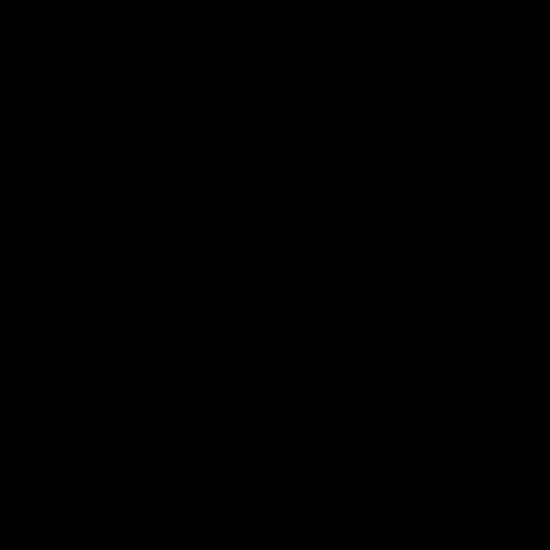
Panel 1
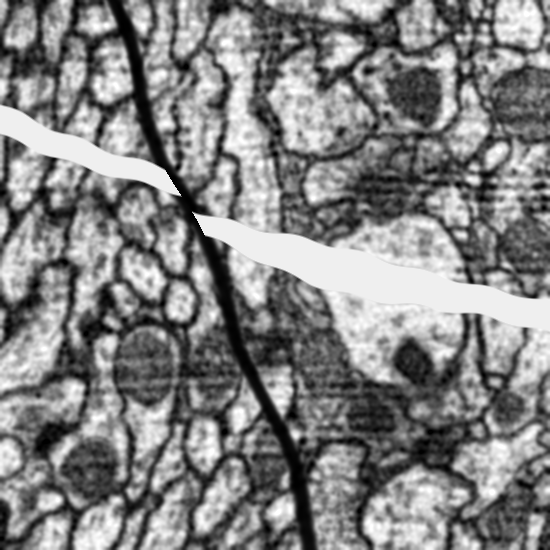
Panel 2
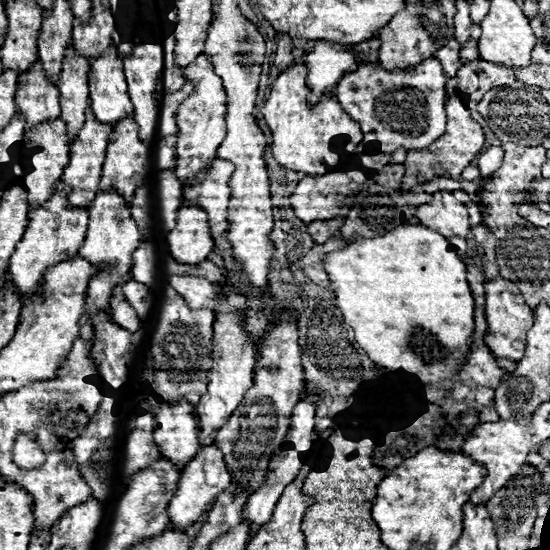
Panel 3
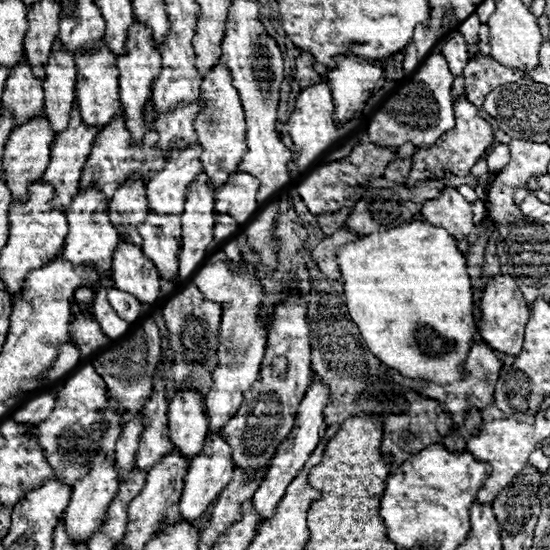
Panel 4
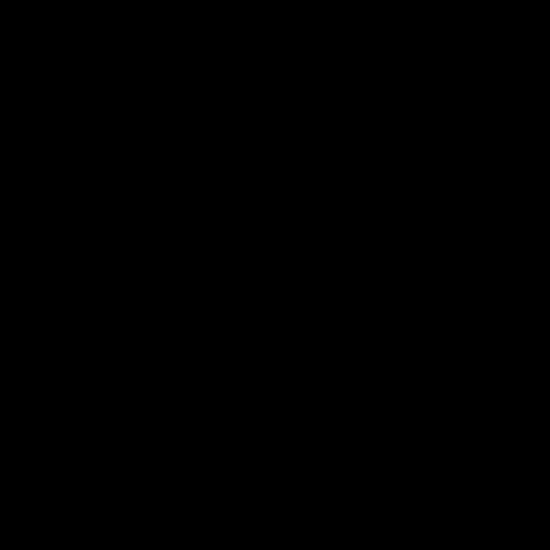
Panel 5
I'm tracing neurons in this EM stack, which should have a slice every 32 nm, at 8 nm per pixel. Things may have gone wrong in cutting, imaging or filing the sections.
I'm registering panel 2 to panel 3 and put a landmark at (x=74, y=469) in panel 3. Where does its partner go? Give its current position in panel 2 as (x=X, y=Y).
(x=50, y=474)

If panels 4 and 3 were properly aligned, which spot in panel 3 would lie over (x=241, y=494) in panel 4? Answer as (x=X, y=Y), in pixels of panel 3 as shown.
(x=237, y=498)

